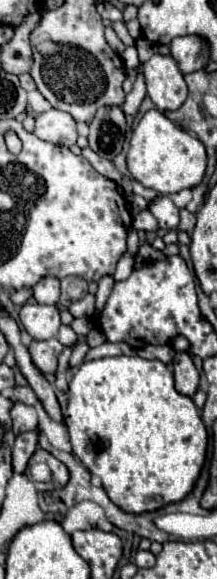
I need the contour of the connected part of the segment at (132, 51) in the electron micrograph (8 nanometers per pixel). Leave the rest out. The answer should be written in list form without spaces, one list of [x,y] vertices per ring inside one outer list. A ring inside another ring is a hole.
[[[126,48],[122,54],[122,60],[124,60],[124,66],[128,68],[128,70],[134,70],[138,64],[140,64],[140,60],[138,60],[138,54],[136,54],[136,48]]]

